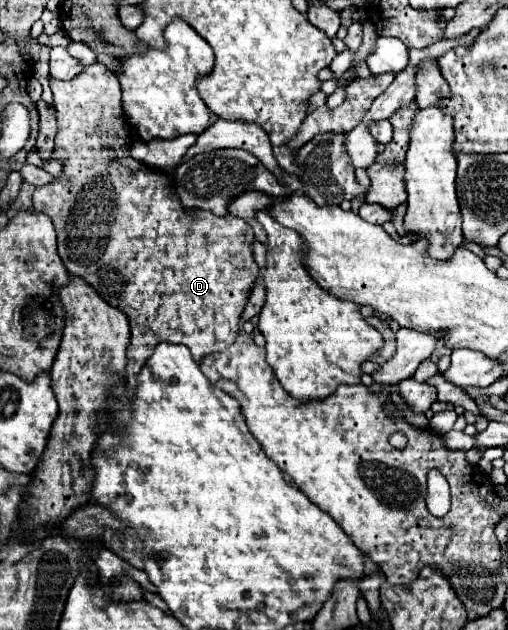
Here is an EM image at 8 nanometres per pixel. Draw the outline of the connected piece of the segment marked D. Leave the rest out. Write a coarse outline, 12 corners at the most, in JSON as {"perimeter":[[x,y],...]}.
{"perimeter":[[102,64],[50,80],[66,270],[160,340],[232,346],[252,228],[130,156]]}

